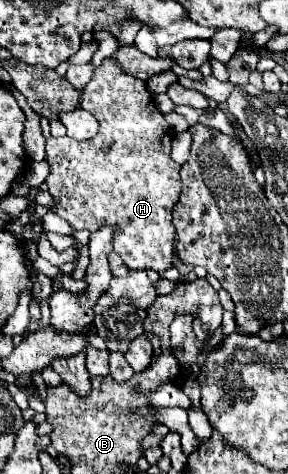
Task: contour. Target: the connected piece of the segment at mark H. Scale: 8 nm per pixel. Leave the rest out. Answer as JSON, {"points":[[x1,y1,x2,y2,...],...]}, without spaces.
{"points":[[104,59,94,71,92,81,84,87,84,99,80,99,80,107,98,119,100,131,88,141,76,141,66,135,46,139,46,161,50,165,46,187,54,199,50,209,66,219,74,229,86,229,94,233,100,227,112,227,112,247,130,269,150,269,158,273,170,269,176,257,172,209,180,197,180,165,170,157,174,137,170,125,154,107,154,99,146,91,146,83,122,71,114,59]]}

